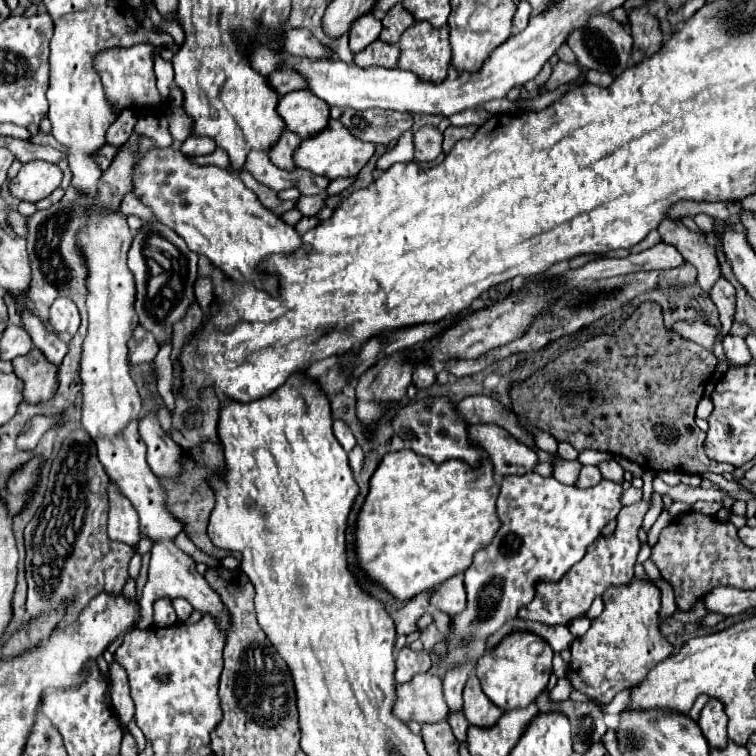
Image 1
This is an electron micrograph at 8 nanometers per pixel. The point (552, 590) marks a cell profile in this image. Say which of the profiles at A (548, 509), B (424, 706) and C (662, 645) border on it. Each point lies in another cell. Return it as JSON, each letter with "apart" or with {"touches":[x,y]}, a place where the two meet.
{"A":{"touches":[560,578]},"B":"apart","C":{"touches":[617,586]}}

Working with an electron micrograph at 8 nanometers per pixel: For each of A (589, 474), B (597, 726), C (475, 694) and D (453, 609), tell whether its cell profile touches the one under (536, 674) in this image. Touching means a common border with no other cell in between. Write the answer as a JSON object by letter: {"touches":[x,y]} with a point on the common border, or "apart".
{"A":"apart","B":{"touches":[538,694]},"C":{"touches":[486,694]},"D":"apart"}

